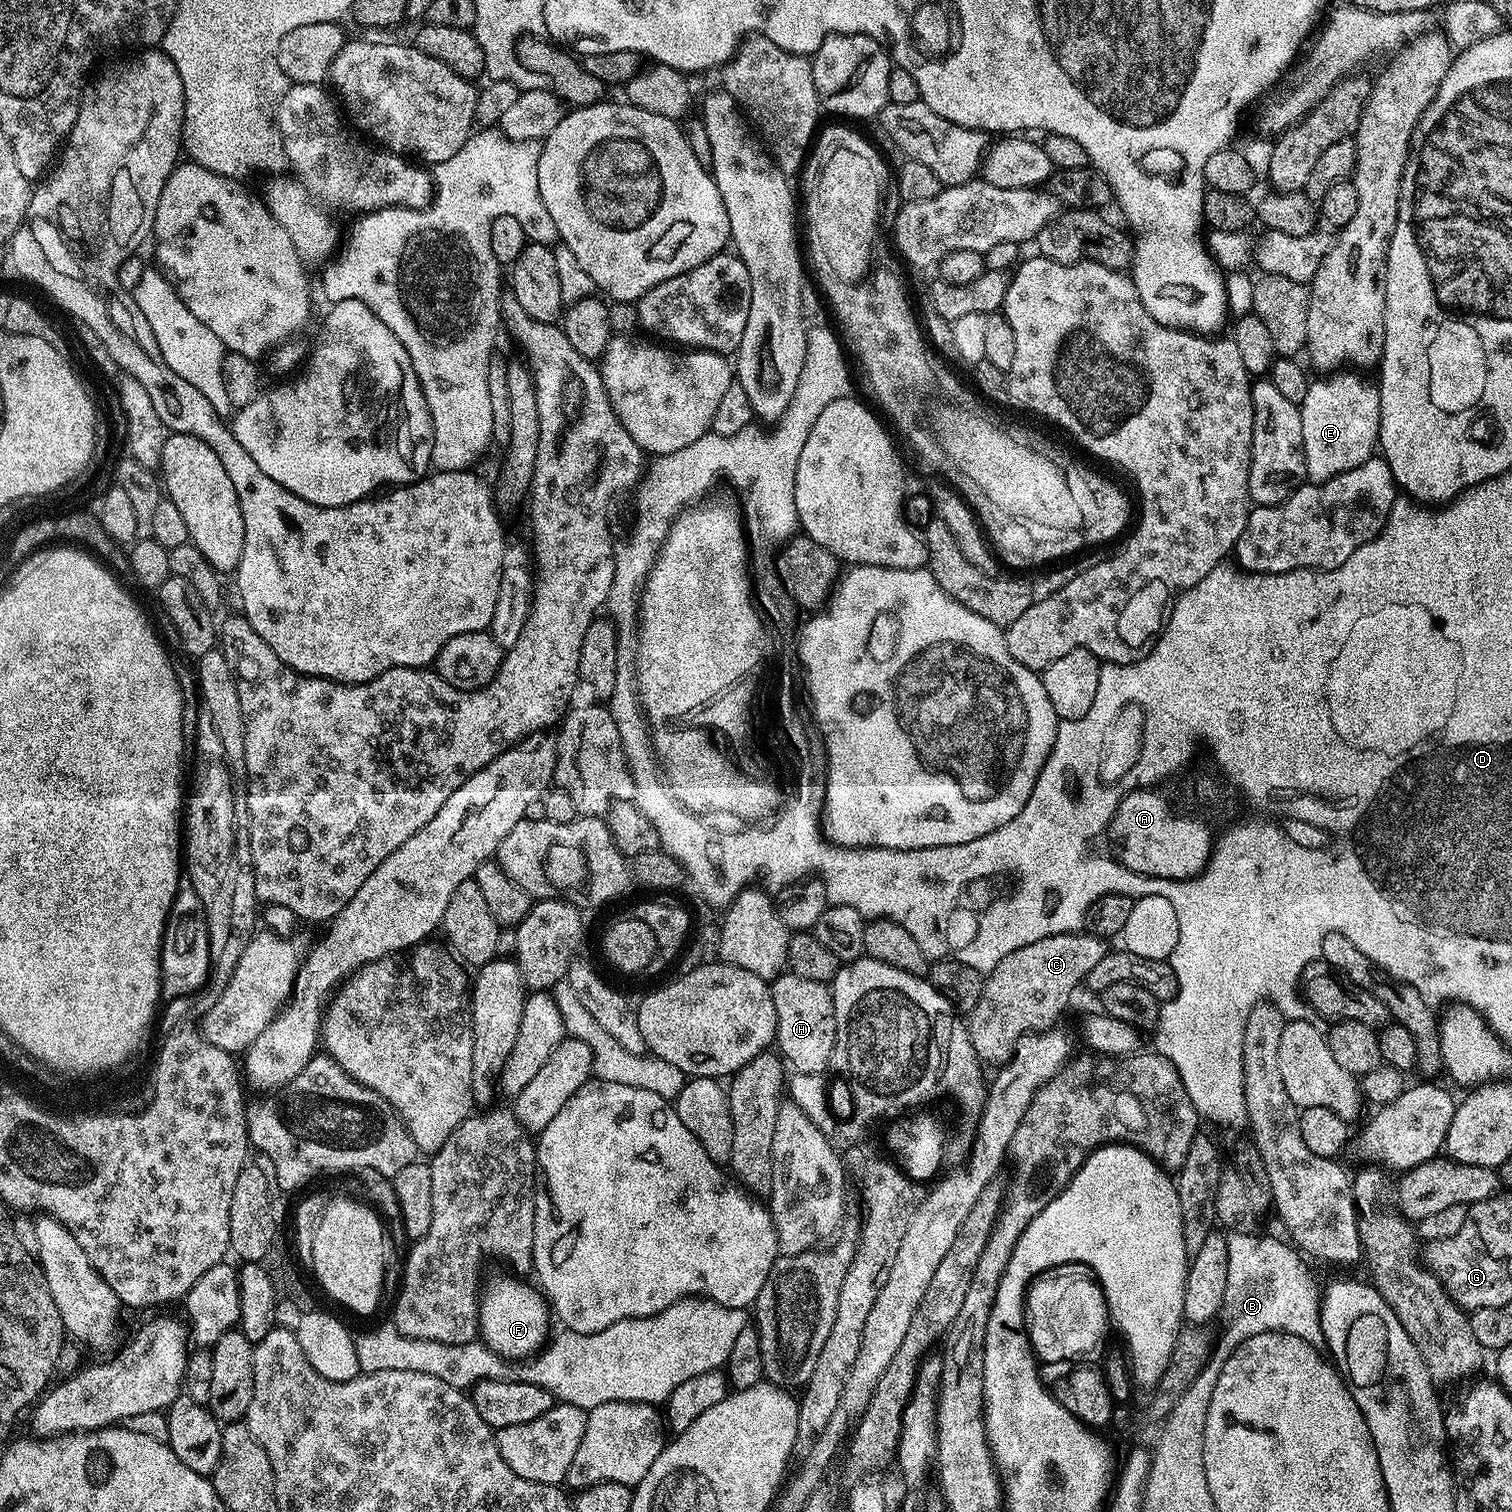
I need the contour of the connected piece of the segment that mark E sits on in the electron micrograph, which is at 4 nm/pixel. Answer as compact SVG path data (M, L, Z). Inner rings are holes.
M1337 370L1321 375L1321 380L1313 379L1306 390L1306 398L1302 398L1300 403L1307 479L1313 484L1321 484L1323 480L1346 474L1346 470L1354 470L1354 466L1362 466L1362 462L1373 459L1377 451L1380 438L1380 390L1373 381L1371 384L1356 372L1359 371Z

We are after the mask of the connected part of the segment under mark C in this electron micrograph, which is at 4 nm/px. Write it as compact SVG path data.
M1063 932L1054 934L1050 938L1042 938L1038 942L1030 942L1030 946L1024 946L1002 958L998 966L994 966L992 972L987 973L982 990L982 998L974 1006L967 1021L968 1037L976 1055L987 1065L996 1064L1003 1066L1012 1059L1016 1043L1029 1032L1044 1032L1057 1023L1056 1020L1068 1008L1072 1000L1072 991L1081 987L1087 974L1093 969L1103 956L1110 951L1109 945L1101 937L1092 936L1089 932Z

